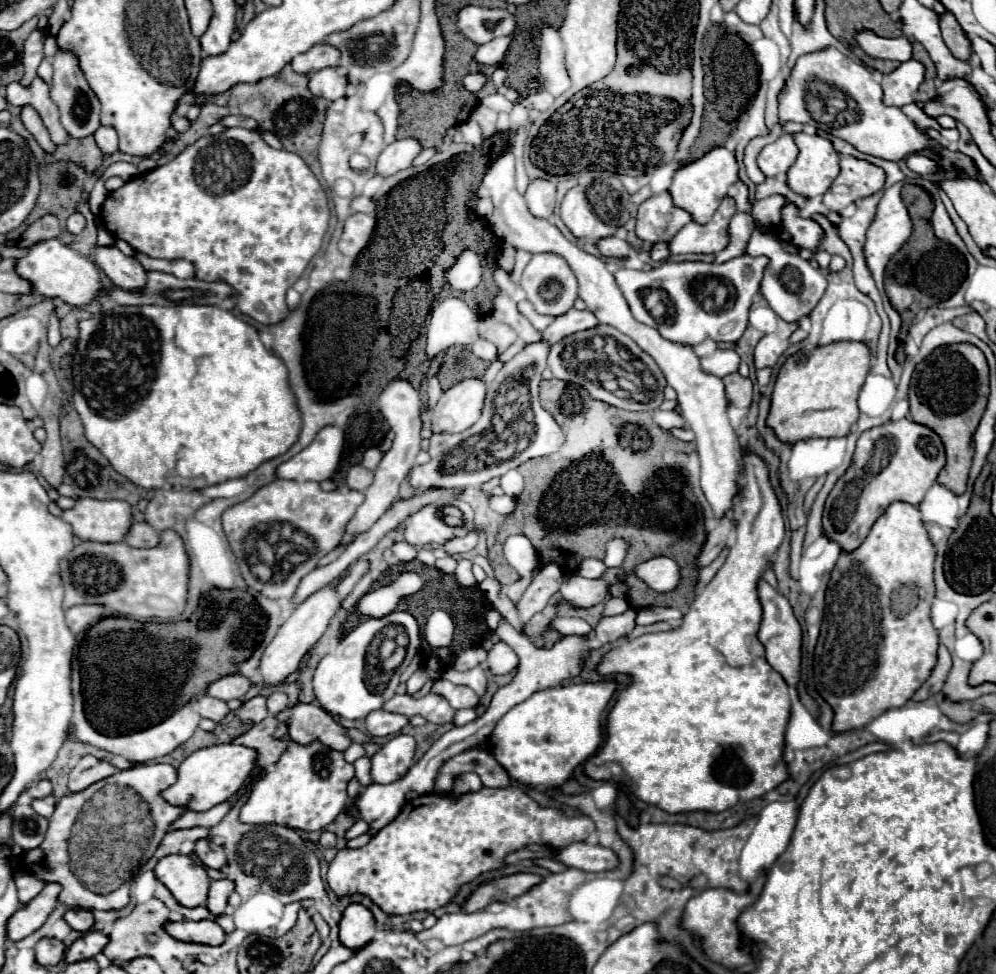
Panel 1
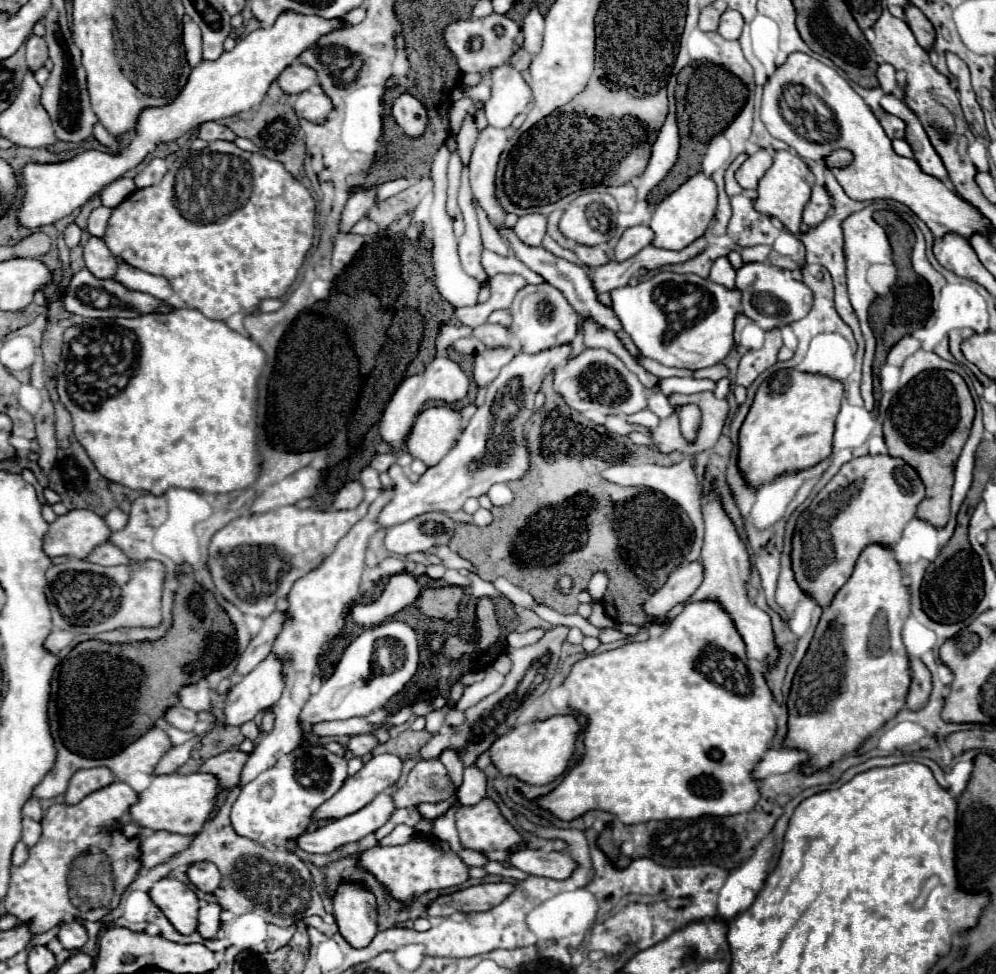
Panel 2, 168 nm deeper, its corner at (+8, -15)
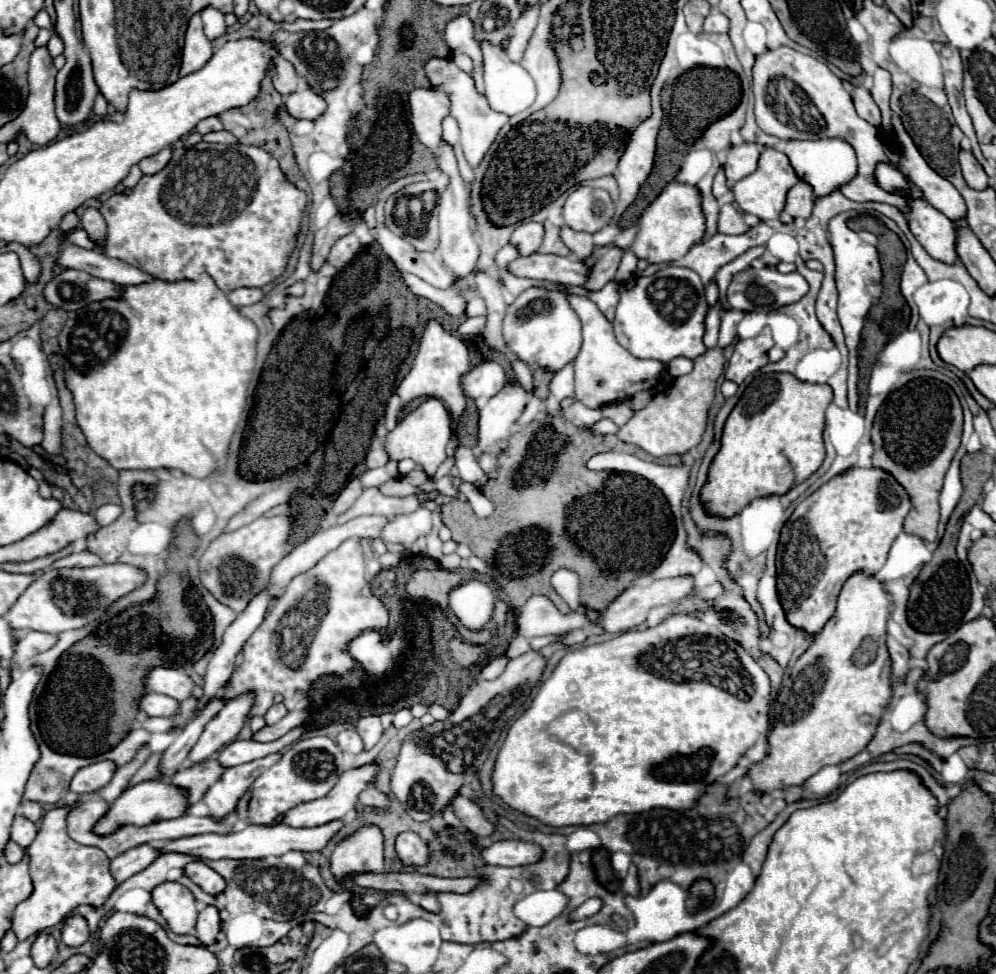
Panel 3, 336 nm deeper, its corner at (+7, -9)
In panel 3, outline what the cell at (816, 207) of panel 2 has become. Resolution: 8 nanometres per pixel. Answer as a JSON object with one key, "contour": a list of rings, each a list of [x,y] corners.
{"contour":[[[800,181],[788,191],[786,213],[790,213],[794,219],[808,219],[812,215],[814,203],[816,195],[812,193],[812,187],[806,181]]]}

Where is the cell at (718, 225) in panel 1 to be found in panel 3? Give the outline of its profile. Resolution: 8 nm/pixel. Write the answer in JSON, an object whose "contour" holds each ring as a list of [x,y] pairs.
{"contour":[[[544,253],[518,257],[510,263],[510,271],[518,277],[530,277],[564,285],[584,285],[584,281],[588,281],[588,269],[590,267],[576,257],[556,257]]]}

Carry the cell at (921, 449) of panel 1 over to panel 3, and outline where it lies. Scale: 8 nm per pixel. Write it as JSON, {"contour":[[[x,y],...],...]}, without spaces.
{"contour":[[[852,467],[832,477],[828,483],[818,487],[808,499],[804,499],[794,509],[792,517],[786,521],[782,529],[778,555],[776,555],[778,593],[788,621],[798,629],[816,635],[834,615],[836,599],[844,581],[858,569],[864,569],[870,575],[882,569],[882,565],[888,559],[888,551],[894,539],[898,537],[898,533],[902,531],[904,517],[908,515],[910,509],[912,509],[912,501],[908,497],[908,491],[888,471],[876,467]]]}

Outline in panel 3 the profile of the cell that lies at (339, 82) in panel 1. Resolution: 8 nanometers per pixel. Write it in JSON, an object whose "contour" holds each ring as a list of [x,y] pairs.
{"contour":[[[312,89],[290,93],[284,99],[284,105],[286,105],[286,111],[290,111],[298,119],[318,119],[328,107],[326,101]]]}

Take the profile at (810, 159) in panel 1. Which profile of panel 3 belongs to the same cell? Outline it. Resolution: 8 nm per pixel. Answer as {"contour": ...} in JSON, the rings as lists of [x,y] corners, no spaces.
{"contour":[[[772,147],[764,149],[758,161],[758,169],[740,179],[732,191],[734,191],[734,199],[740,205],[740,209],[744,209],[746,213],[758,215],[762,221],[778,221],[780,213],[784,211],[784,201],[788,197],[788,189],[792,189],[792,185],[796,185],[800,181],[800,177],[796,177],[796,171],[792,169],[788,155],[782,151],[776,151]]]}

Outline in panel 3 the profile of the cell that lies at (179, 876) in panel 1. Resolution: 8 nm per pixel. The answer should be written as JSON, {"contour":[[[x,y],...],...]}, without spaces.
{"contour":[[[166,881],[152,891],[152,901],[166,919],[168,929],[172,929],[178,935],[186,935],[194,931],[198,901],[194,899],[190,889],[186,889],[180,883]]]}

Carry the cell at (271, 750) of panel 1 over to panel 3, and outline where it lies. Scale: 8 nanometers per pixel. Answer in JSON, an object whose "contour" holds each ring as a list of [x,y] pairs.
{"contour":[[[210,759],[210,761],[204,761],[202,765],[194,765],[190,769],[176,771],[168,781],[172,785],[188,789],[188,793],[190,793],[188,801],[190,801],[190,805],[194,805],[222,777],[224,771],[226,771],[226,767],[222,767],[218,761]]]}

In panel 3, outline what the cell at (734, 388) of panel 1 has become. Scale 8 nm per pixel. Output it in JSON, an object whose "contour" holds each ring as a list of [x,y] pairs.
{"contour":[[[708,349],[702,357],[694,361],[694,369],[688,375],[674,379],[668,389],[658,391],[644,409],[636,411],[636,415],[618,431],[618,437],[622,441],[640,445],[654,457],[674,453],[684,455],[692,447],[698,447],[706,431],[708,411],[716,395],[716,379],[722,375],[724,363],[726,359],[720,349]]]}

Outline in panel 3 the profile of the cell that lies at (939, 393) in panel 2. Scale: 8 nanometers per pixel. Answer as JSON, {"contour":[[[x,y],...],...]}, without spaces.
{"contour":[[[930,377],[914,379],[888,395],[876,413],[872,429],[876,429],[876,425],[880,425],[882,431],[872,433],[876,445],[872,465],[890,471],[912,497],[912,509],[904,521],[904,531],[934,541],[940,521],[940,485],[944,483],[944,473],[960,447],[964,425],[958,395],[944,381]]]}

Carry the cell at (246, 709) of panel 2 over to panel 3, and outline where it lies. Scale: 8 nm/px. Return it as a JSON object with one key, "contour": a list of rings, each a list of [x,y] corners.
{"contour":[[[252,691],[242,693],[240,697],[230,699],[218,711],[218,715],[204,727],[198,743],[190,751],[190,757],[194,763],[210,759],[214,753],[218,753],[222,747],[230,745],[236,739],[236,735],[240,733],[240,729],[248,721],[252,697],[254,697]]]}

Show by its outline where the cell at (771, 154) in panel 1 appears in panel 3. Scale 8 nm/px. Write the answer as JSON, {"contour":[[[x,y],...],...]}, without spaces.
{"contour":[[[744,143],[738,147],[730,147],[722,157],[728,183],[732,185],[744,179],[748,173],[754,173],[760,153],[762,153],[762,145],[758,143]]]}

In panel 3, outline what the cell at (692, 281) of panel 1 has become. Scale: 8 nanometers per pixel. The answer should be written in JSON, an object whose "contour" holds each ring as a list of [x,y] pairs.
{"contour":[[[668,265],[650,277],[634,277],[620,287],[614,333],[618,343],[638,359],[656,359],[662,363],[668,363],[674,357],[696,359],[706,353],[702,341],[706,315],[708,303],[700,275],[686,267]]]}

